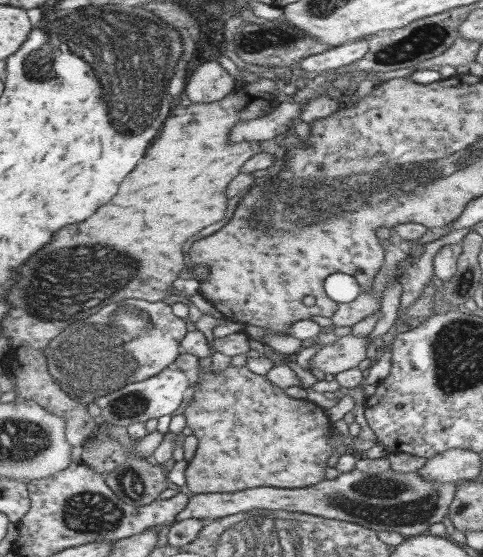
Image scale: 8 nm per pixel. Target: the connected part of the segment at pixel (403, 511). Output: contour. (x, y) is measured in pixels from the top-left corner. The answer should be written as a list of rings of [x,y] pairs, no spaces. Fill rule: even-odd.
[[[355,469],[340,473],[335,479],[324,479],[309,487],[288,489],[255,487],[254,489],[237,490],[231,493],[201,493],[188,494],[186,506],[175,514],[174,521],[183,519],[200,519],[209,524],[212,521],[243,512],[260,512],[264,510],[279,510],[300,514],[317,515],[325,519],[345,520],[367,529],[377,531],[395,531],[401,536],[415,536],[427,533],[429,525],[439,523],[447,513],[449,504],[452,502],[458,483],[441,483],[433,480],[425,481],[419,478],[419,473],[399,473],[388,470],[379,474],[367,474]]]

